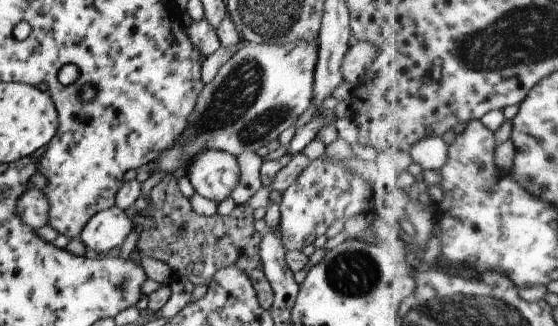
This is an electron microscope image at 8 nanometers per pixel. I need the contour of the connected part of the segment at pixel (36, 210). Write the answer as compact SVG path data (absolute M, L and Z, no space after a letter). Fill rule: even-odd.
M30 185L17 199L16 214L31 229L48 225L48 201L45 194Z

